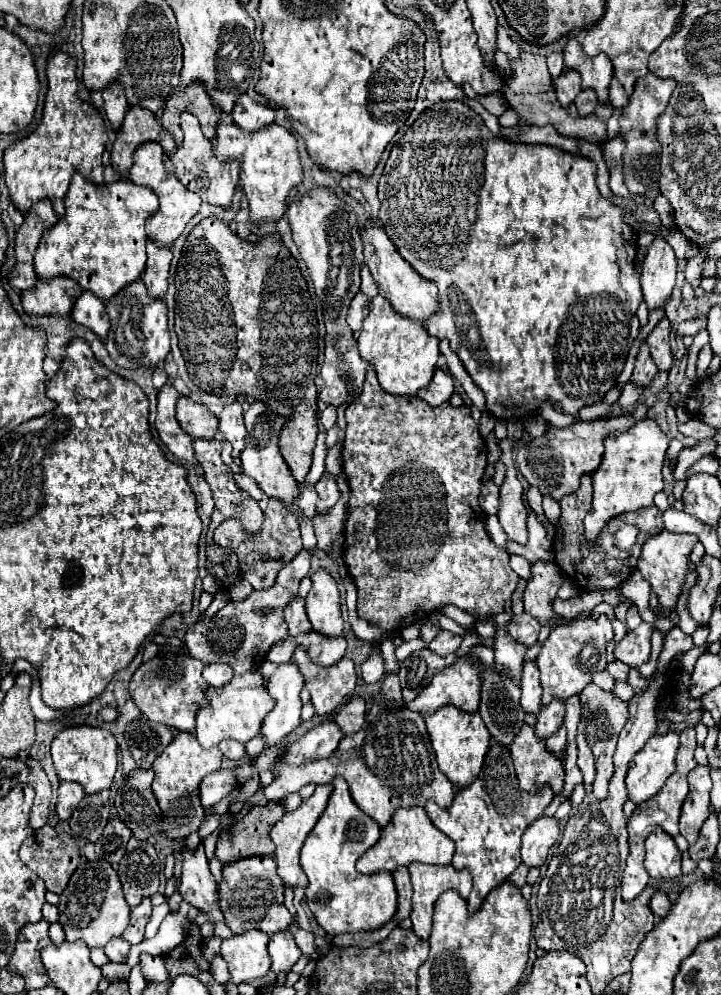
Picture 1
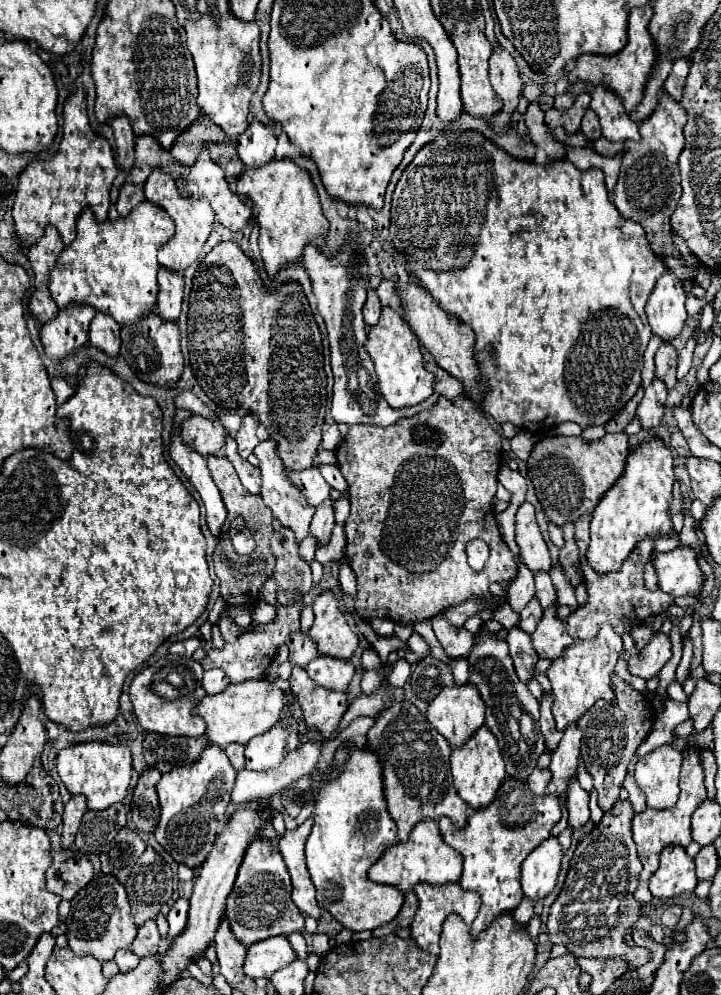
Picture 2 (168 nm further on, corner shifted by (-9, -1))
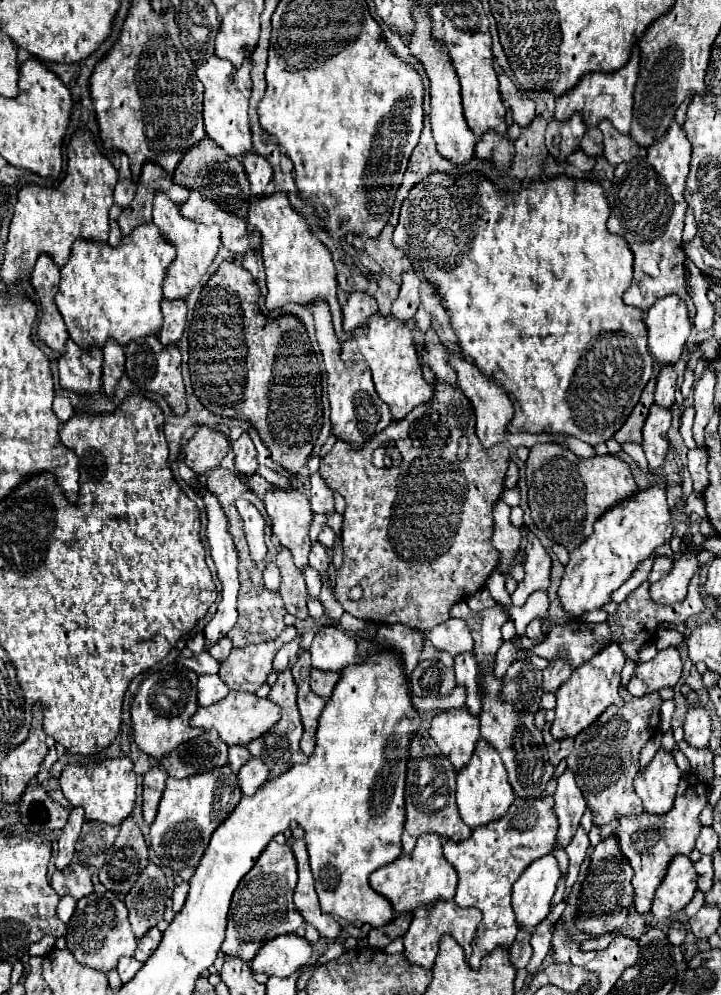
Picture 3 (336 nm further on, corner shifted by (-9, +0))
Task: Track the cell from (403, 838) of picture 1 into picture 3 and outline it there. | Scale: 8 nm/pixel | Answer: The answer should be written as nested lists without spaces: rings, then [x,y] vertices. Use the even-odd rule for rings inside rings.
[[[422,834],[416,842],[416,848],[412,854],[402,854],[394,862],[378,868],[370,876],[370,886],[388,898],[396,910],[396,916],[402,912],[412,912],[416,906],[426,906],[436,902],[438,898],[450,900],[456,892],[458,874],[454,872],[454,866],[442,856],[442,838],[438,834]]]

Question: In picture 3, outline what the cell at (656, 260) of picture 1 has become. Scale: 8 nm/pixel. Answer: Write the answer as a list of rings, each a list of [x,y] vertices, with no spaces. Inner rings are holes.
[[[676,294],[658,298],[646,310],[646,326],[650,354],[660,364],[676,364],[692,330],[684,300]]]

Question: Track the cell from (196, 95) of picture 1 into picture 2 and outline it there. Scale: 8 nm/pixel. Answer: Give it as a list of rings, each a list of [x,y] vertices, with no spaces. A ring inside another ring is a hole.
[[[200,117],[190,129],[186,129],[178,141],[172,145],[170,153],[174,157],[174,161],[178,161],[180,165],[194,165],[200,149],[208,143],[228,143],[230,139],[226,137],[226,133],[222,133],[222,129],[218,129],[218,125],[214,125],[208,117]]]

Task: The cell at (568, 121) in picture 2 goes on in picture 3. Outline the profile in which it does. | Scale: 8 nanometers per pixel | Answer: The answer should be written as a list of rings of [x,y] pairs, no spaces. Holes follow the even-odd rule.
[[[574,112],[568,120],[548,120],[546,126],[546,148],[556,160],[564,160],[568,154],[572,154],[586,132],[586,124],[580,116],[580,112]]]

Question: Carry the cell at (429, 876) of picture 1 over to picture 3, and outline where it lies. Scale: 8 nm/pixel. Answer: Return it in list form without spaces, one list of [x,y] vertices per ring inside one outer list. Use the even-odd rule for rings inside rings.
[[[438,900],[436,904],[430,904],[426,908],[414,908],[414,918],[404,934],[404,954],[412,964],[418,964],[422,968],[432,968],[436,954],[438,954],[438,942],[444,932],[450,932],[456,942],[464,948],[466,958],[470,958],[470,940],[474,938],[474,932],[482,920],[482,912],[478,908],[460,908],[454,900]]]

